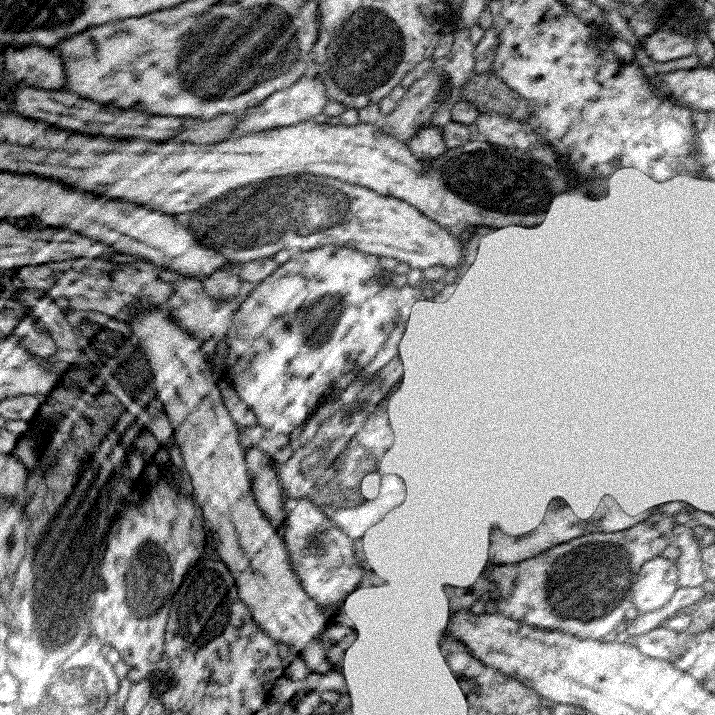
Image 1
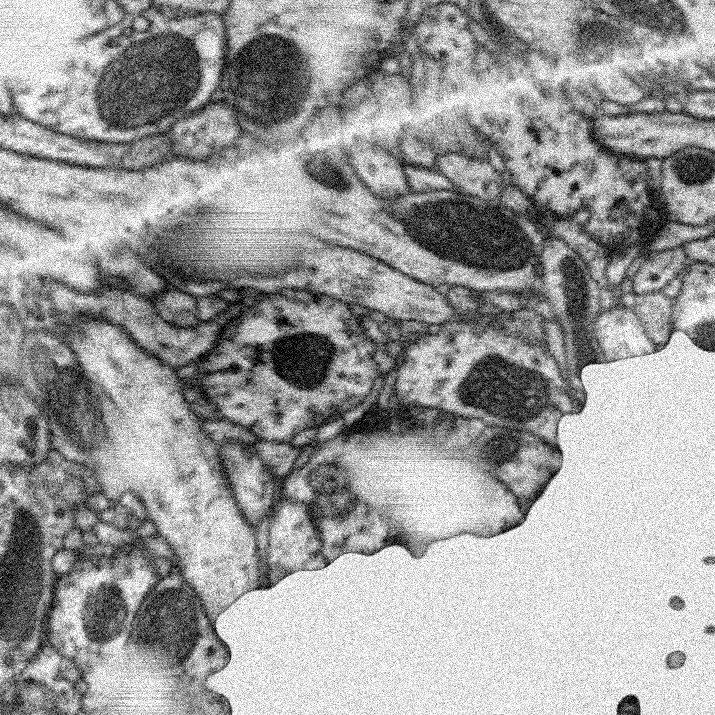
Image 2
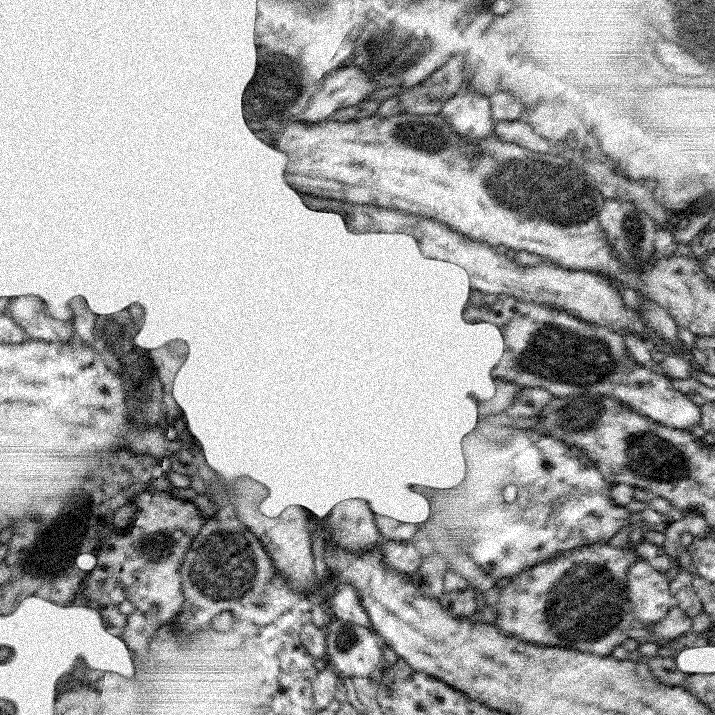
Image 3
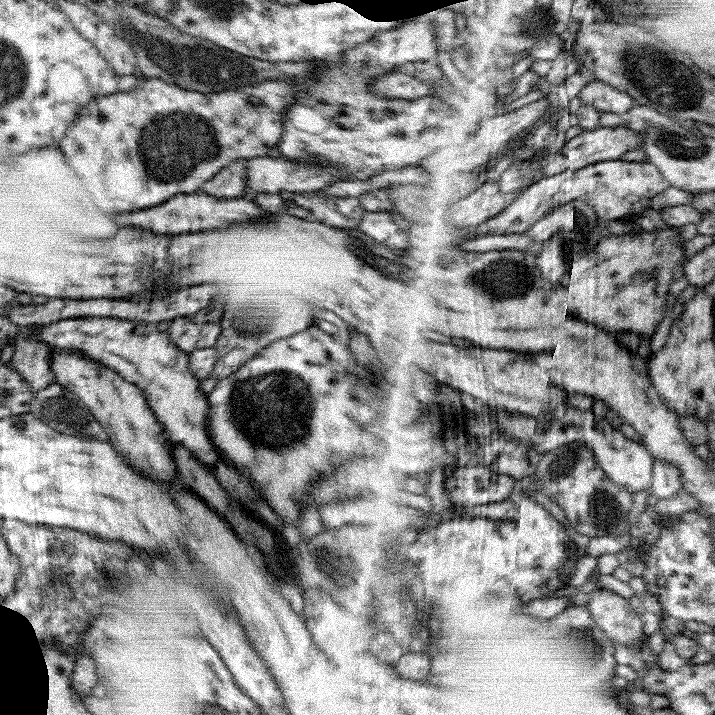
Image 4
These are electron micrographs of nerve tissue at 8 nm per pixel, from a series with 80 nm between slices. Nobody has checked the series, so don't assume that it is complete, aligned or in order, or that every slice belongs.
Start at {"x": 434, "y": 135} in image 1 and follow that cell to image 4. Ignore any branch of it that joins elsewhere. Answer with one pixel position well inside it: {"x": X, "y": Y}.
{"x": 389, "y": 228}

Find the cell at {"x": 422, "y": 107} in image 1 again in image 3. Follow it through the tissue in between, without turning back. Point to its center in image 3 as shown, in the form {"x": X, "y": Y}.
{"x": 506, "y": 34}

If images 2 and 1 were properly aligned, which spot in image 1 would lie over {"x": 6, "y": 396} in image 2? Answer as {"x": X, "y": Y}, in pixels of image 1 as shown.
{"x": 56, "y": 345}

